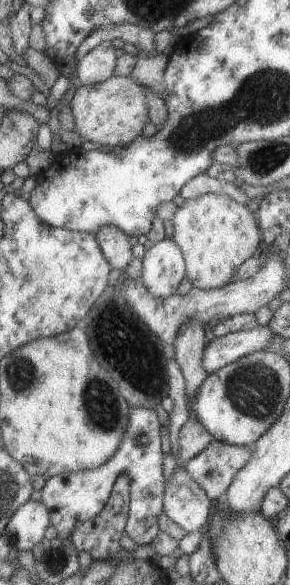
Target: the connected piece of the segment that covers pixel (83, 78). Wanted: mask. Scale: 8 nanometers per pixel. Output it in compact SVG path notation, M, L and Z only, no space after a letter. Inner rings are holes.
M103 41L76 64L77 77L83 85L94 85L110 79L116 69L115 42Z

